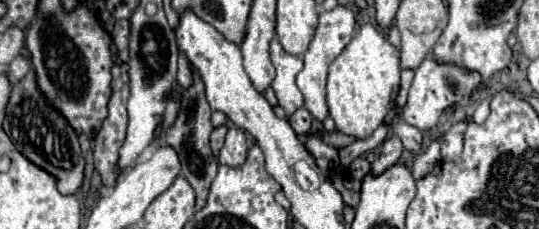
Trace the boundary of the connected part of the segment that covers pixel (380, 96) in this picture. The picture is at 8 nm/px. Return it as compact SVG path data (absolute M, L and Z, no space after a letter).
M362 25L360 31L352 37L348 47L338 55L328 69L328 111L336 123L336 131L344 135L352 135L356 139L366 139L374 133L374 129L384 121L384 117L392 111L394 99L400 87L400 53L390 45L386 35L376 25Z

